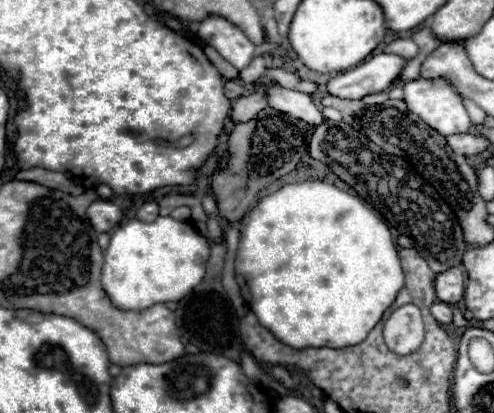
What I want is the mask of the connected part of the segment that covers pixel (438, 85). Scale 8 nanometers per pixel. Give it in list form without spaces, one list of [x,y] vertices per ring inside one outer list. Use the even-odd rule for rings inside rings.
[[[436,77],[436,79],[412,79],[404,83],[404,103],[412,113],[416,113],[426,125],[436,129],[442,135],[452,135],[452,133],[468,133],[472,129],[472,121],[468,117],[468,111],[464,107],[464,99],[460,93],[456,93],[454,85],[446,77]]]

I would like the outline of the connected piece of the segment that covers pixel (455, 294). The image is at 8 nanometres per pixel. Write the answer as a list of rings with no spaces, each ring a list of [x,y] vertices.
[[[450,267],[444,273],[436,275],[436,293],[444,303],[458,303],[464,295],[464,269]]]

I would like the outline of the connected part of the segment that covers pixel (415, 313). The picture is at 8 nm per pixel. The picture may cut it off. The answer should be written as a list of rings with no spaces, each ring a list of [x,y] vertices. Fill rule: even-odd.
[[[416,305],[396,309],[384,325],[384,341],[388,349],[398,355],[414,353],[422,345],[422,339],[422,315]]]

